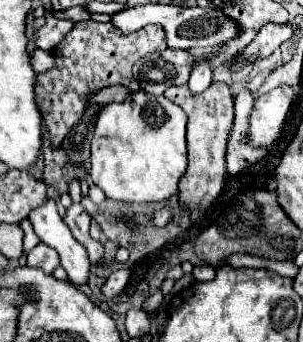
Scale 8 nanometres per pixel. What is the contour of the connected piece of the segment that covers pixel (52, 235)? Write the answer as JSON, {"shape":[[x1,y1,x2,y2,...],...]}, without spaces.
{"shape":[[47,198,43,204,29,212,29,220,39,240,57,250,61,266,65,268,69,280,73,284,85,284,91,266,87,250,71,236,71,230,63,224,57,212,57,202,53,198]]}

